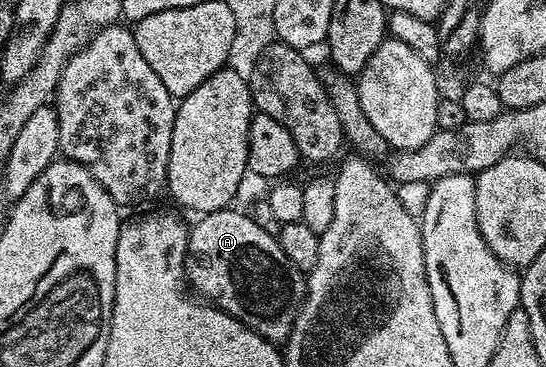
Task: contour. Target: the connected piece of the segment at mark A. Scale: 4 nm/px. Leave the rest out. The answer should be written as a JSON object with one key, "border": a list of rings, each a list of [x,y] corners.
{"border":[[[225,209],[201,214],[192,227],[188,239],[186,235],[186,279],[205,295],[220,310],[232,315],[240,323],[245,323],[254,333],[258,333],[271,343],[283,345],[288,342],[288,335],[300,312],[304,301],[306,279],[303,274],[294,274],[292,262],[282,253],[280,241],[276,235],[266,233],[252,220],[251,214]]]}

